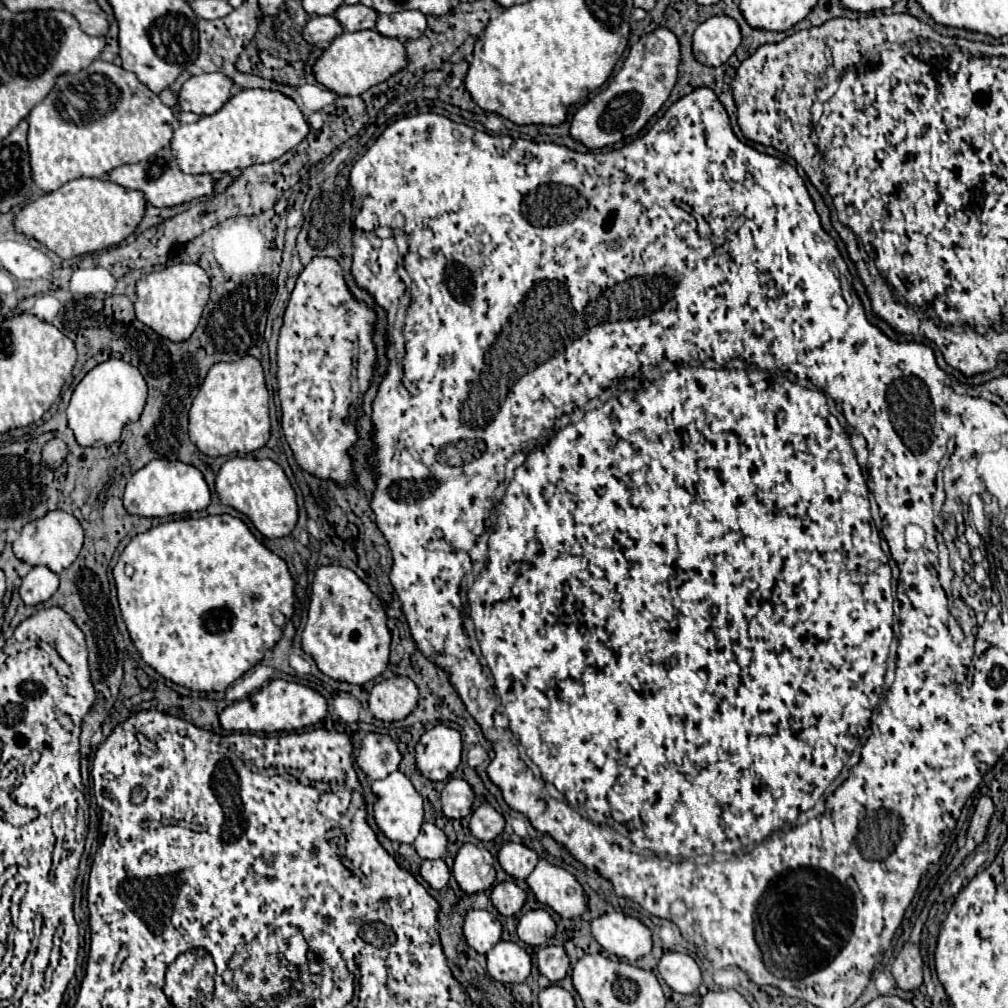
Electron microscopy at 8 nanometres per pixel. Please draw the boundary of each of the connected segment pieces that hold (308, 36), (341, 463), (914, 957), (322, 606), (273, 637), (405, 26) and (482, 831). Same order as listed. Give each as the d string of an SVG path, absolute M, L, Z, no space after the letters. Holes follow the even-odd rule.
M311 17L303 29L303 39L311 45L317 43L329 43L333 41L337 35L341 35L343 29L339 25L339 21L335 17Z
M315 257L297 279L278 337L277 383L283 413L281 427L285 439L303 469L317 473L317 477L345 481L345 485L353 477L347 449L357 441L355 419L361 415L361 397L369 387L371 371L375 365L373 321L375 315L363 303L357 303L351 297L337 261L329 257Z
M907 941L903 949L897 953L891 973L897 981L897 985L903 991L913 991L919 989L923 983L923 961L919 955L919 943L917 941Z
M341 565L319 567L313 579L309 617L301 635L301 645L327 677L363 685L379 677L387 667L391 635L385 621L387 617L379 599L351 569Z
M207 515L201 519L179 519L179 521L167 521L161 523L141 535L135 535L131 539L131 543L123 549L117 565L113 567L113 577L115 577L115 585L117 585L117 599L119 599L119 607L121 607L121 617L127 625L127 631L131 635L133 645L137 647L141 659L153 667L159 675L163 675L165 679L183 685L187 689L193 691L225 691L235 679L239 679L243 673L247 673L255 663L259 663L265 655L265 651L269 649L267 645L273 645L281 639L281 627L277 627L273 623L273 613L281 611L285 617L293 615L293 579L289 575L289 569L285 565L283 559L279 559L275 553L271 553L263 543L259 543L253 533L249 531L249 527L231 515ZM125 565L133 565L135 573L129 577L125 575Z
M399 11L391 15L379 15L375 29L385 37L401 41L419 39L427 29L427 17L421 11Z
M477 807L469 821L469 831L479 841L493 841L505 827L505 819L493 807Z

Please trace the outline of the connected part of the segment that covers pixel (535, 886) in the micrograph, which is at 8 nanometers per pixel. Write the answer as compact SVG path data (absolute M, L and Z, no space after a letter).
M539 861L527 877L527 885L539 903L549 905L557 915L577 919L585 911L585 893L579 881L561 867Z

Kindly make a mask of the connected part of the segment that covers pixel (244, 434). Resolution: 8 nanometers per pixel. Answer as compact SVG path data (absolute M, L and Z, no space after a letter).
M247 355L233 363L217 363L209 369L193 405L189 409L189 439L207 457L221 457L231 453L251 453L269 441L269 393L263 379L261 363Z

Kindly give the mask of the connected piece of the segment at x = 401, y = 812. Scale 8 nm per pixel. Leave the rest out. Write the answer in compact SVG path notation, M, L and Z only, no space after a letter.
M393 771L389 777L381 781L373 781L371 791L377 797L373 803L373 815L383 835L397 843L413 843L423 823L423 799L415 791L411 781L401 771Z

